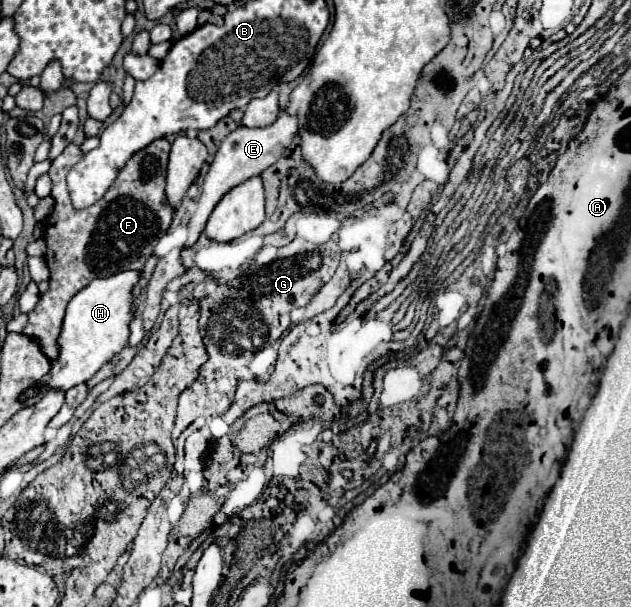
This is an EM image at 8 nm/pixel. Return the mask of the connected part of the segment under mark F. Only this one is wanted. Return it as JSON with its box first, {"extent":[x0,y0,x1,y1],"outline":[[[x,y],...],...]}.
{"extent":[24,139,174,359],"outline":[[[156,139],[142,151],[134,153],[126,167],[118,173],[108,193],[88,209],[76,211],[68,197],[66,173],[82,159],[82,155],[80,147],[70,143],[62,155],[54,159],[48,171],[52,179],[50,195],[56,199],[56,207],[44,225],[44,239],[48,245],[44,259],[50,269],[50,287],[40,297],[36,309],[28,313],[28,325],[24,327],[24,335],[40,339],[42,351],[48,359],[56,359],[58,355],[58,327],[62,325],[68,301],[96,277],[110,277],[124,269],[142,267],[138,261],[152,255],[154,245],[168,231],[174,213],[164,195],[166,165],[170,155],[168,139]]]}

